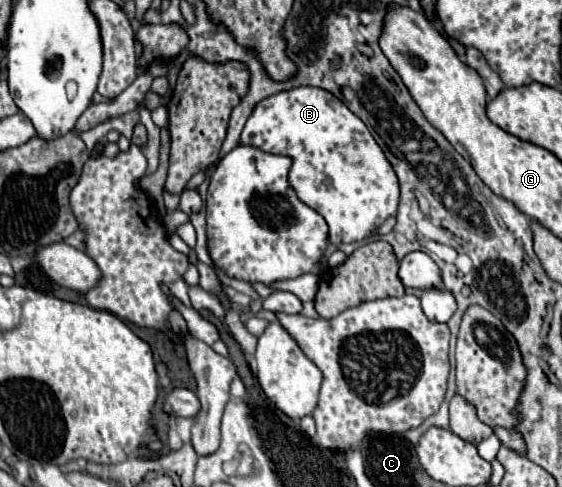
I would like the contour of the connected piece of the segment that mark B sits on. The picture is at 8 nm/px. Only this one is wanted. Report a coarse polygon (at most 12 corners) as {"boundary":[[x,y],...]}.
{"boundary":[[296,86],[258,102],[242,146],[292,158],[288,182],[362,242],[400,186],[366,124]]}

